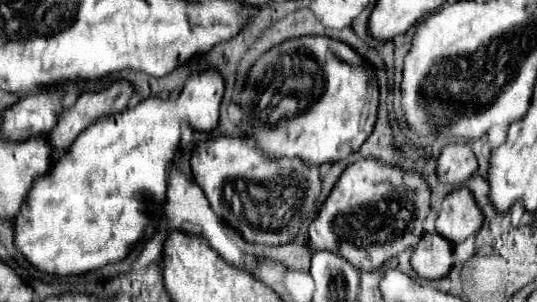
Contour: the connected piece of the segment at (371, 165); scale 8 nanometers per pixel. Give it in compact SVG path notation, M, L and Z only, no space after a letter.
M363 158L341 174L331 196L325 200L319 216L309 226L311 250L331 250L347 258L357 270L377 270L399 252L413 248L423 236L423 222L431 214L431 186L417 170L401 170L381 158Z

